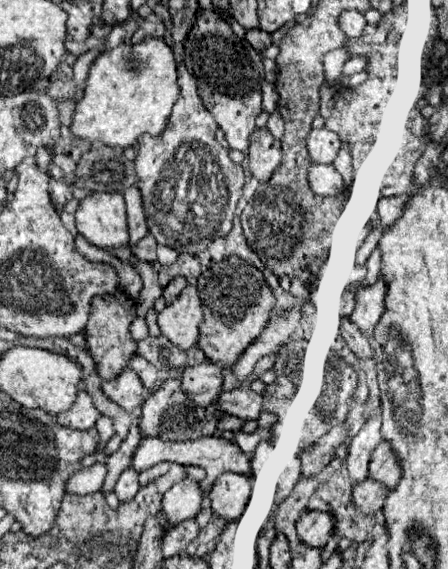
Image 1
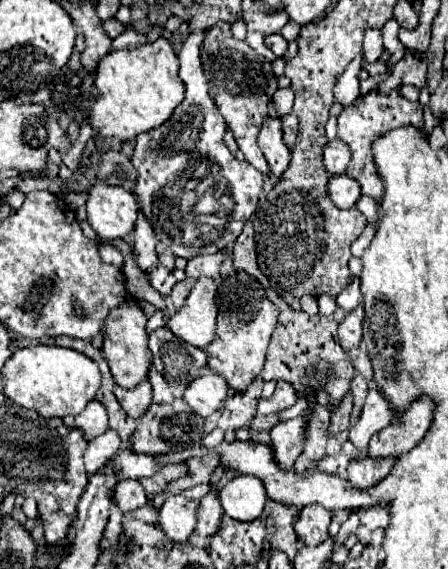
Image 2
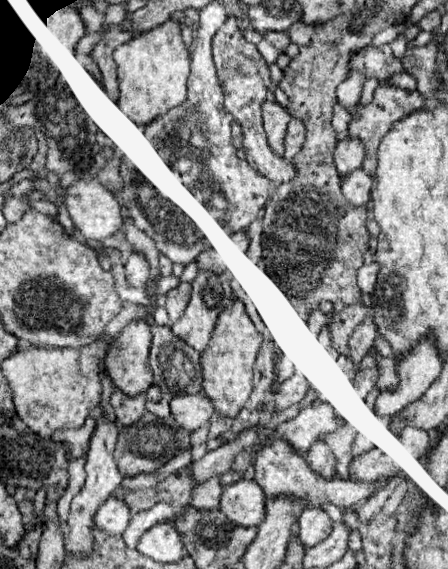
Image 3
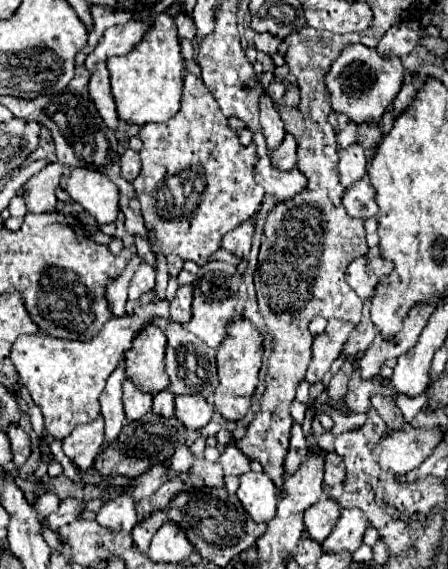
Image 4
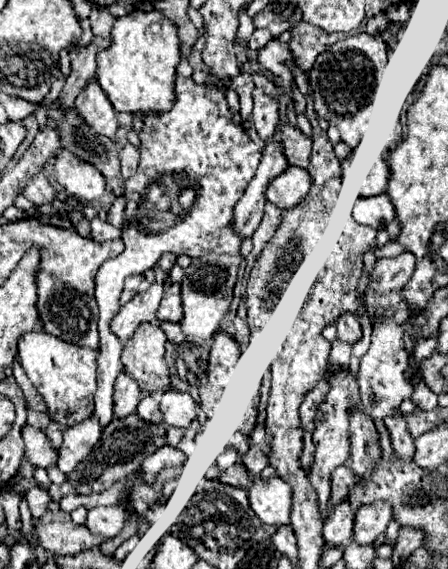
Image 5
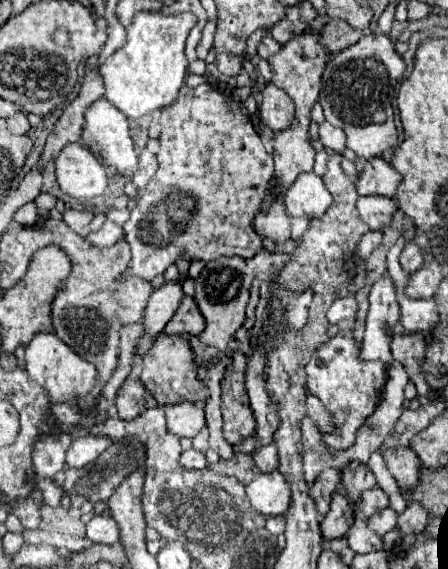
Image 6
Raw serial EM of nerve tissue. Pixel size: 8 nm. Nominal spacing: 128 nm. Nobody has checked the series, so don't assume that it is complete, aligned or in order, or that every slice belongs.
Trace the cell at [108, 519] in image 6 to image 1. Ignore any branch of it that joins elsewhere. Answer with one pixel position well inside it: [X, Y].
[128, 485]

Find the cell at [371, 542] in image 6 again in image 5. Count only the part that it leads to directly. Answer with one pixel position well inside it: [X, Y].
[354, 558]

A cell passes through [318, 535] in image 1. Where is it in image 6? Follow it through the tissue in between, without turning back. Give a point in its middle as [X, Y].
[341, 518]

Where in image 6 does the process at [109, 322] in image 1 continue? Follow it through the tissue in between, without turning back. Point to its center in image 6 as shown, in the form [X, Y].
[168, 369]

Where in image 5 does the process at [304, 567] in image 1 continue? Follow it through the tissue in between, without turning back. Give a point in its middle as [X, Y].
[371, 521]

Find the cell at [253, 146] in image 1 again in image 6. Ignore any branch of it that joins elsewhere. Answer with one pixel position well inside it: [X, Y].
[277, 111]

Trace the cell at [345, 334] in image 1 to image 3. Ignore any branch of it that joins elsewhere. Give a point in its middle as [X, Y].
[387, 367]

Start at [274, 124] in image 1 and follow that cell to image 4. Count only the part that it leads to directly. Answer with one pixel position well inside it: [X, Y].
[285, 158]

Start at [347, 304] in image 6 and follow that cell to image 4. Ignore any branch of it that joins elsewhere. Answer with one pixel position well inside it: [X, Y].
[327, 347]

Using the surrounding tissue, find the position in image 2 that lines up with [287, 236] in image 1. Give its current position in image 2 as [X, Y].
[298, 239]

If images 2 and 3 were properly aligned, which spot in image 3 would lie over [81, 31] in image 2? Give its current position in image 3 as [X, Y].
[88, 25]

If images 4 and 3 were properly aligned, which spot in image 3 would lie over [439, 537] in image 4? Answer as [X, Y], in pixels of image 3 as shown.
[436, 540]

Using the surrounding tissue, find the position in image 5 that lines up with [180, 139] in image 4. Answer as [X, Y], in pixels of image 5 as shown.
[172, 134]

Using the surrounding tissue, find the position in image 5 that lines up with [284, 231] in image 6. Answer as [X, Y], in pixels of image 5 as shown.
[277, 227]

